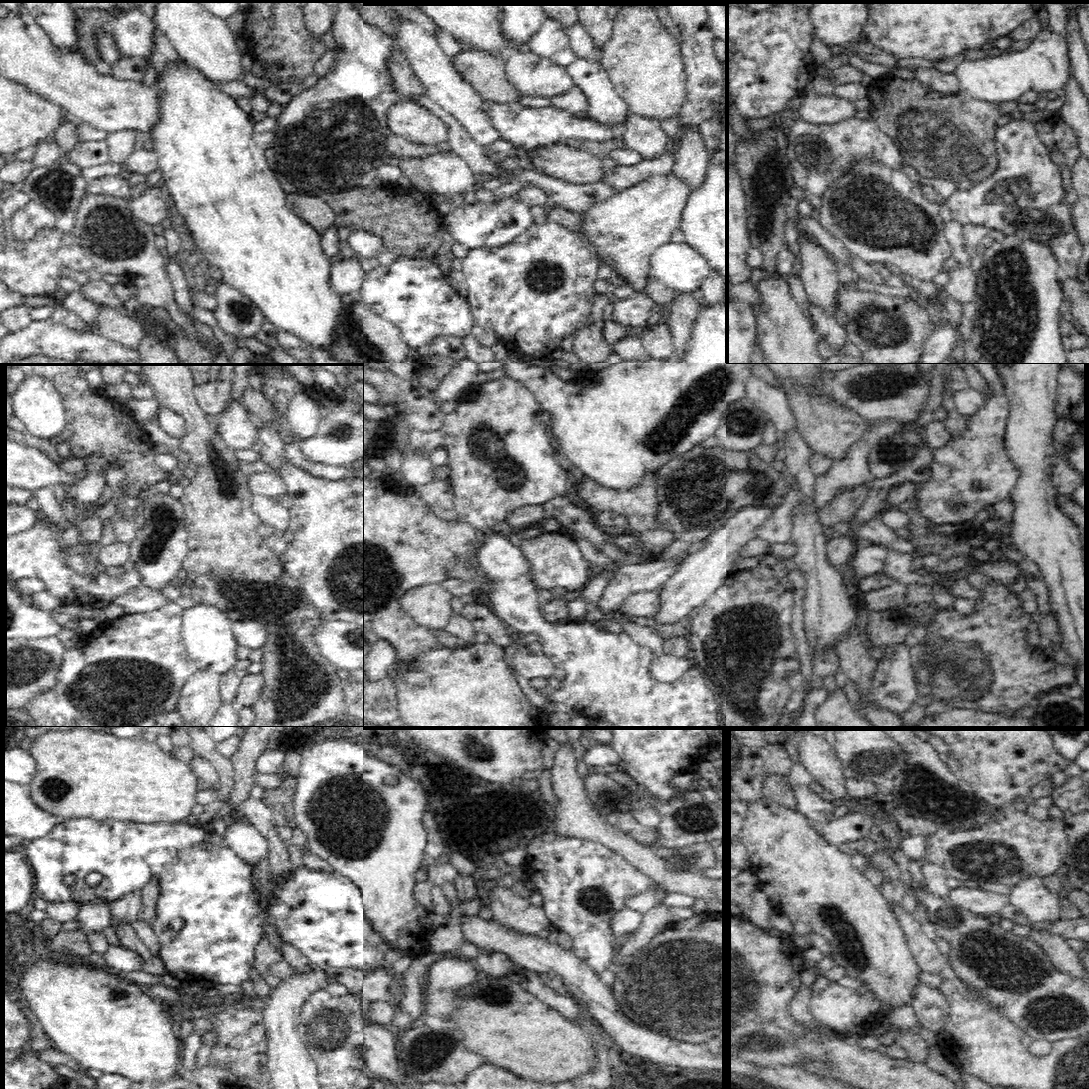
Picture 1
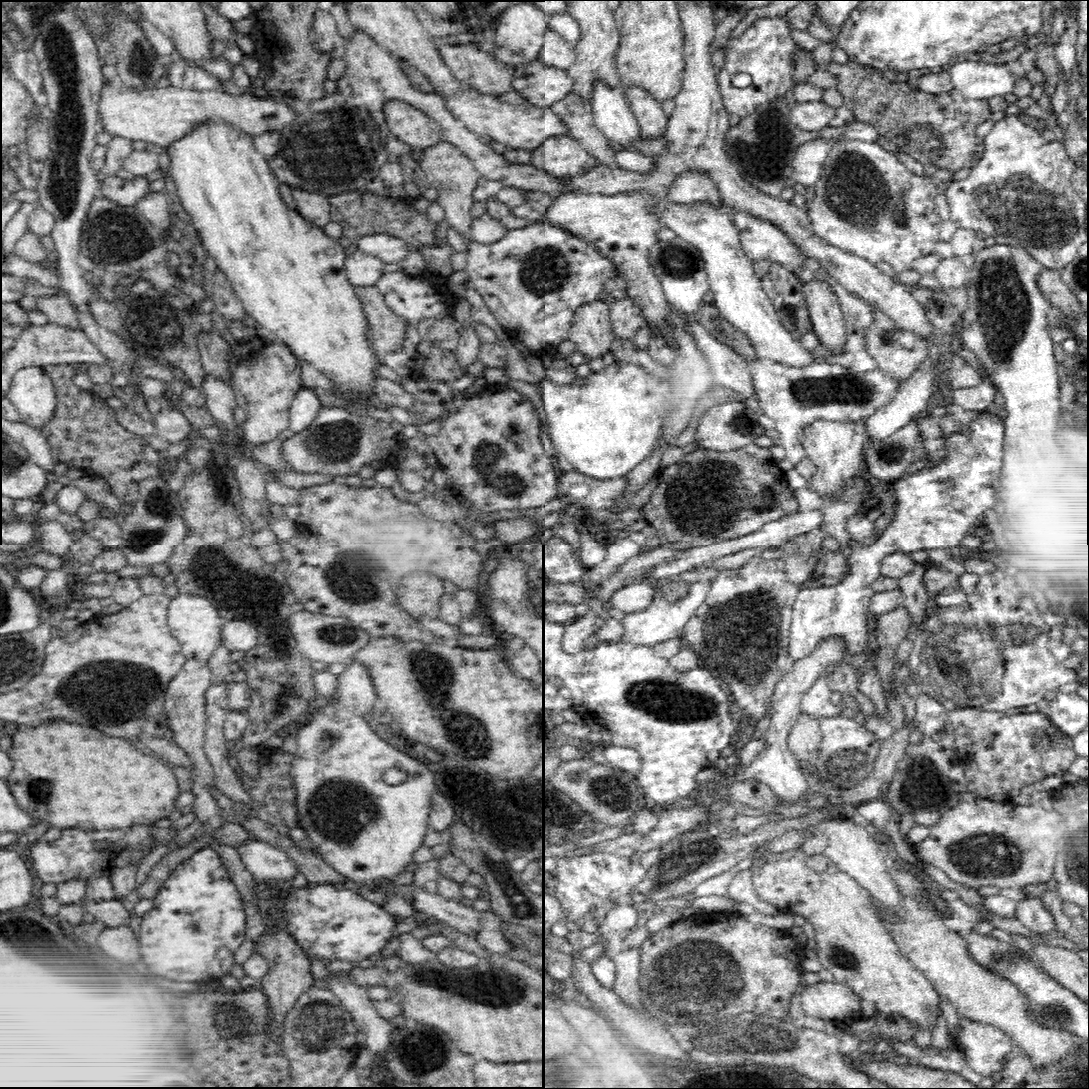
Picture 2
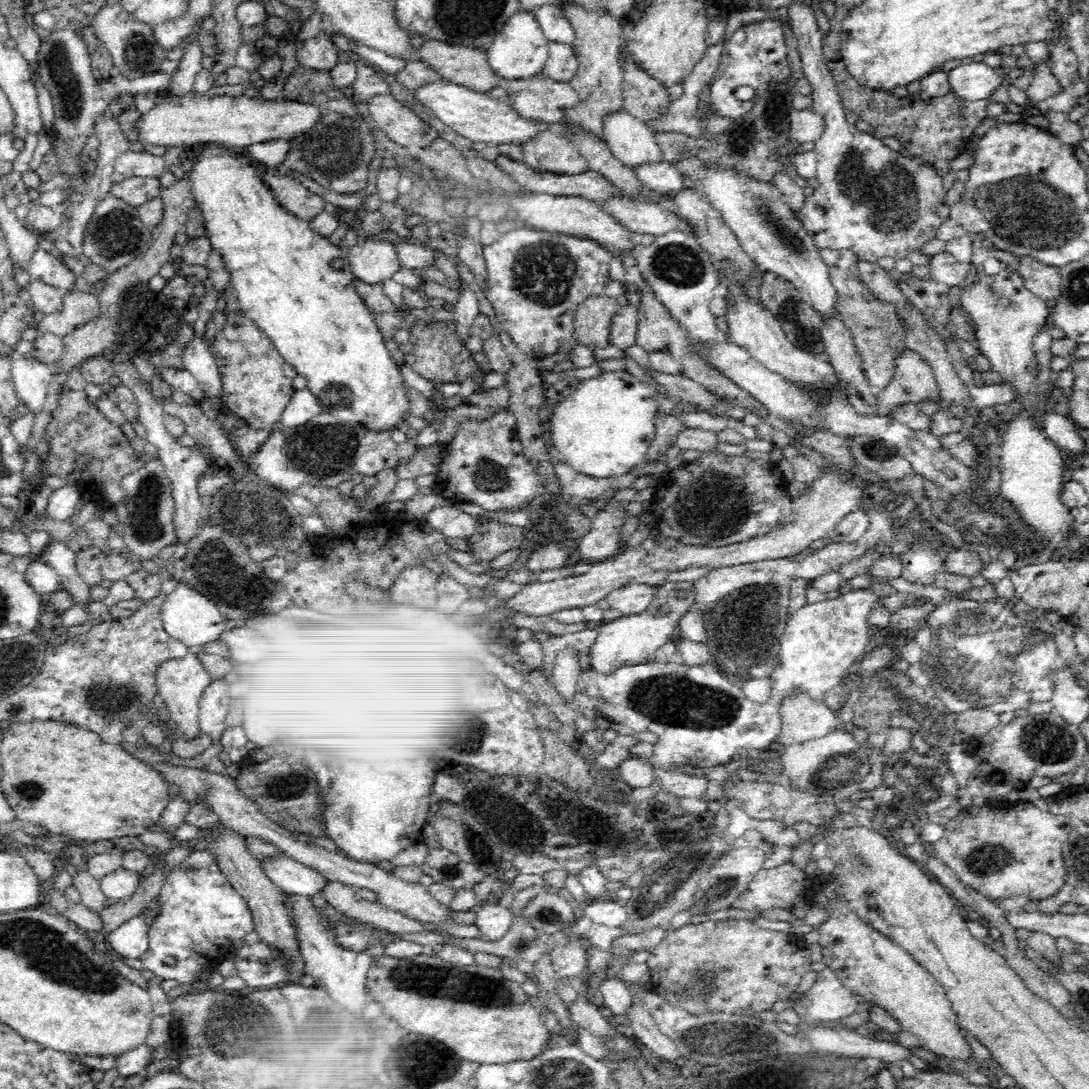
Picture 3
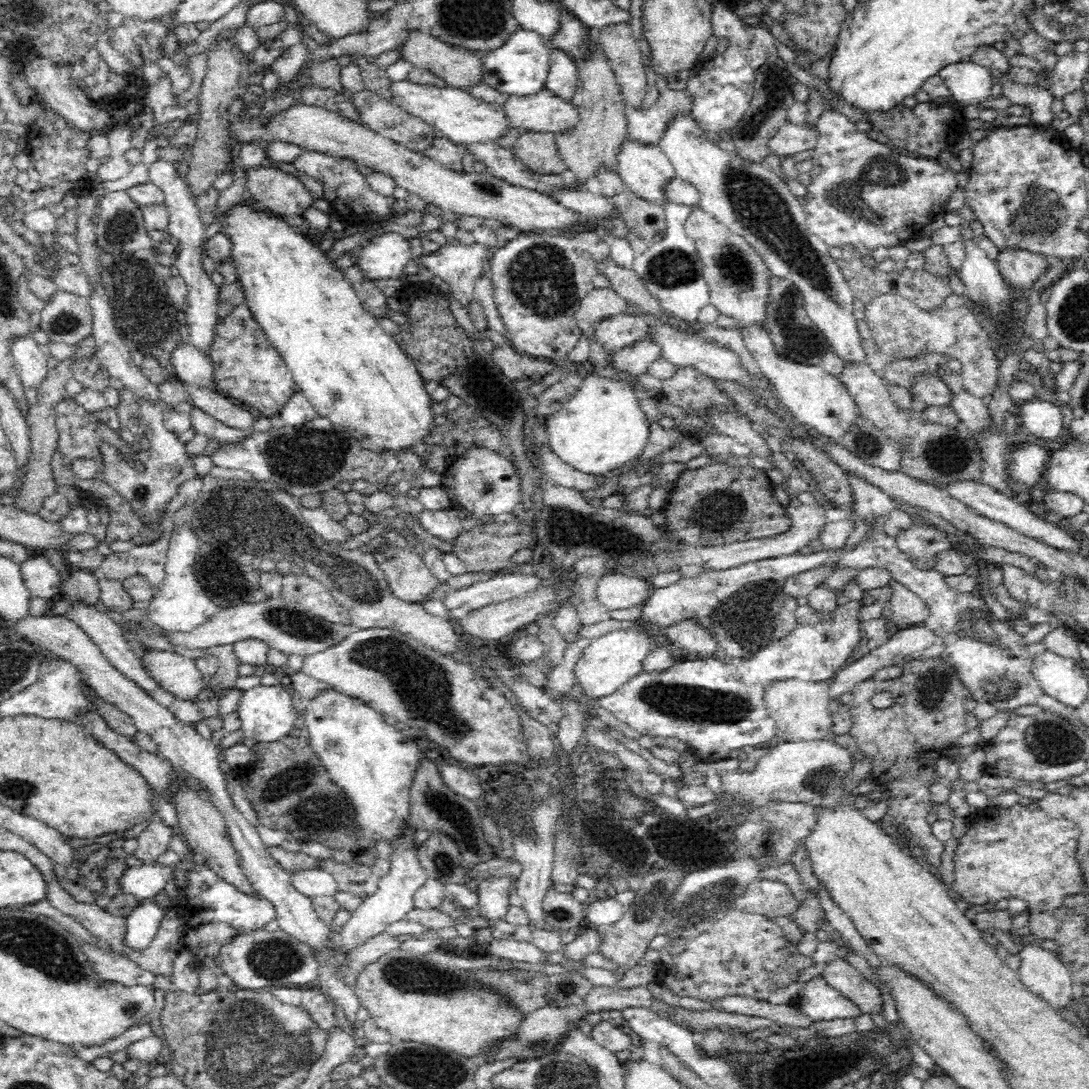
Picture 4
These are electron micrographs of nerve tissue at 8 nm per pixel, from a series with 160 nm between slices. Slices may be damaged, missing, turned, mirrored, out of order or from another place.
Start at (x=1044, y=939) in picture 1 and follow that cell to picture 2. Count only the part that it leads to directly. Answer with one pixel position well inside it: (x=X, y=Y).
(x=1065, y=965)

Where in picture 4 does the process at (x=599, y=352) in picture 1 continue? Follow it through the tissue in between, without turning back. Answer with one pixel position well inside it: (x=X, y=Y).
(x=601, y=304)

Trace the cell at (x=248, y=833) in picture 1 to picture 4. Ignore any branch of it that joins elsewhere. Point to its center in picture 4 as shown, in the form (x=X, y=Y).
(x=314, y=884)

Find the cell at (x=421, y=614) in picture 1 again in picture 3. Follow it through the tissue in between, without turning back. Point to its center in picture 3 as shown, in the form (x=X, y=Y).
(x=416, y=585)

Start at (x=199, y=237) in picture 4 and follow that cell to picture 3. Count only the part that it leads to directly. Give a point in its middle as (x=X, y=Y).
(x=133, y=164)

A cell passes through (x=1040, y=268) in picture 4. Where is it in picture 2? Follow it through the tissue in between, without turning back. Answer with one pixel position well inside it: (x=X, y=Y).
(x=1050, y=282)

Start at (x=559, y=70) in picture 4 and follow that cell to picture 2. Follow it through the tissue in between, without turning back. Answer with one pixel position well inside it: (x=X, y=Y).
(x=555, y=51)

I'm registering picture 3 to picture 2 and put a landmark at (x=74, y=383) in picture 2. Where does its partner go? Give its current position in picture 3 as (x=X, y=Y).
(x=73, y=381)

